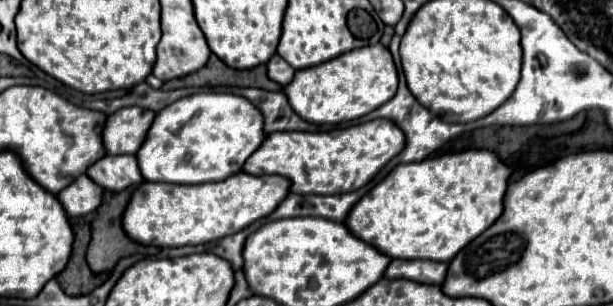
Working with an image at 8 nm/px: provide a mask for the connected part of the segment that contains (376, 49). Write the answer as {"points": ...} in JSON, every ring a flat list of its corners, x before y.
{"points":[[377,43,297,71,293,81,285,85,283,91,289,105,297,111,297,115,301,115,301,119,317,125,339,125,359,119,387,103,397,91,397,69,389,49]]}

